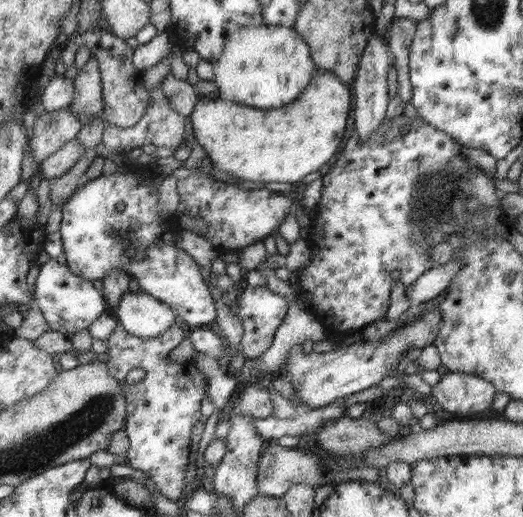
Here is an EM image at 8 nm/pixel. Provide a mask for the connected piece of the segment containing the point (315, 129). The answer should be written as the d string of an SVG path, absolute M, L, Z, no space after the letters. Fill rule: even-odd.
M316 68L309 87L284 108L262 110L237 102L224 102L216 96L212 99L198 98L196 110L188 117L194 137L210 157L214 168L250 182L298 182L306 174L320 170L320 166L324 166L338 152L344 138L350 108L350 90L332 71Z

